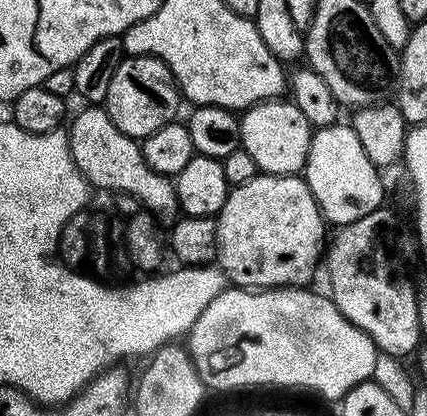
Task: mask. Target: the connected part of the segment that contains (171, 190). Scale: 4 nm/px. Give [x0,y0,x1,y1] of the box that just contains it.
[66,107,180,218]

